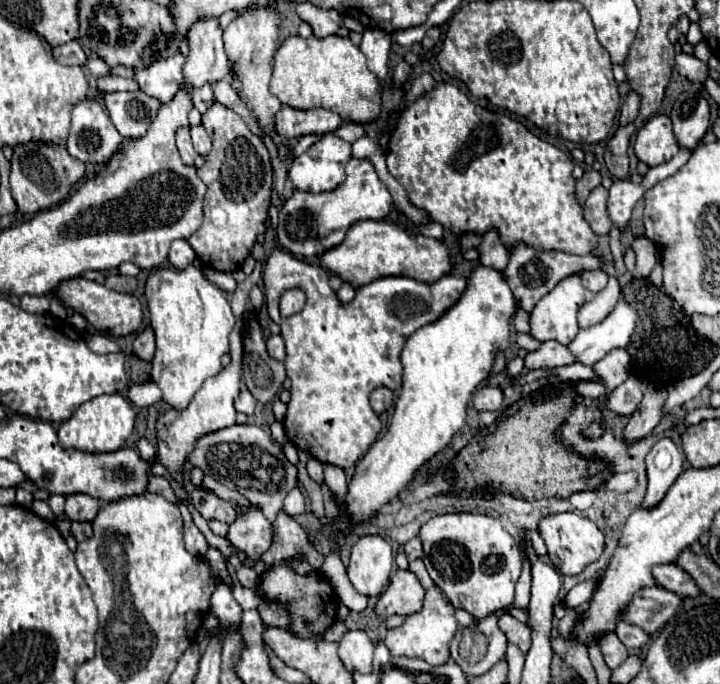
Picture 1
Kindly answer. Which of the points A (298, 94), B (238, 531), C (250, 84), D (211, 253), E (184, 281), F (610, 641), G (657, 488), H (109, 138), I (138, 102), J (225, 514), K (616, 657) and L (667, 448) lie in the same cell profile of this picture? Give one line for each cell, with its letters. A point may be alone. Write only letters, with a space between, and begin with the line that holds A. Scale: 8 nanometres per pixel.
A
B
C
D
E
F K
G L
H
I
J

